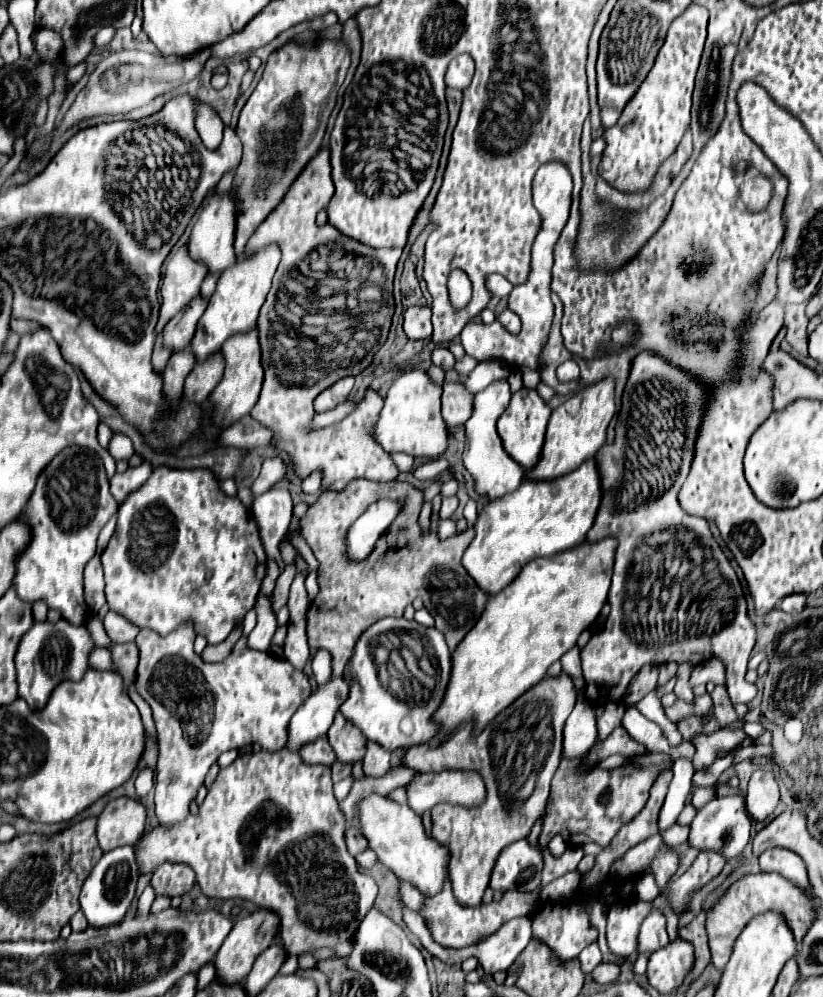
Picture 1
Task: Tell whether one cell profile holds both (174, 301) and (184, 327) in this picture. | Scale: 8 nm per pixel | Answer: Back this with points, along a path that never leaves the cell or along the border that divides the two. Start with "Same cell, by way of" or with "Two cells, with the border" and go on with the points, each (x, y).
Two cells, with the border (161, 336), (169, 320), (173, 319), (200, 294)

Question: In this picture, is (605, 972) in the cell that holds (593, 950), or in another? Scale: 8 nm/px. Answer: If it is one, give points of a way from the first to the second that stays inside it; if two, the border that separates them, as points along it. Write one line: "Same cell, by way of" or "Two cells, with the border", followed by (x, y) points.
Two cells, with the border (591, 975), (592, 971), (594, 971), (594, 969), (600, 963), (603, 963), (605, 960)

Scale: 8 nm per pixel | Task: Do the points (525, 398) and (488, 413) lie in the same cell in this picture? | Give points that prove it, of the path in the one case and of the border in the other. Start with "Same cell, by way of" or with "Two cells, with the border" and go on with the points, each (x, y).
Two cells, with the border (511, 393), (510, 404), (498, 419), (497, 432), (508, 455), (525, 470)

